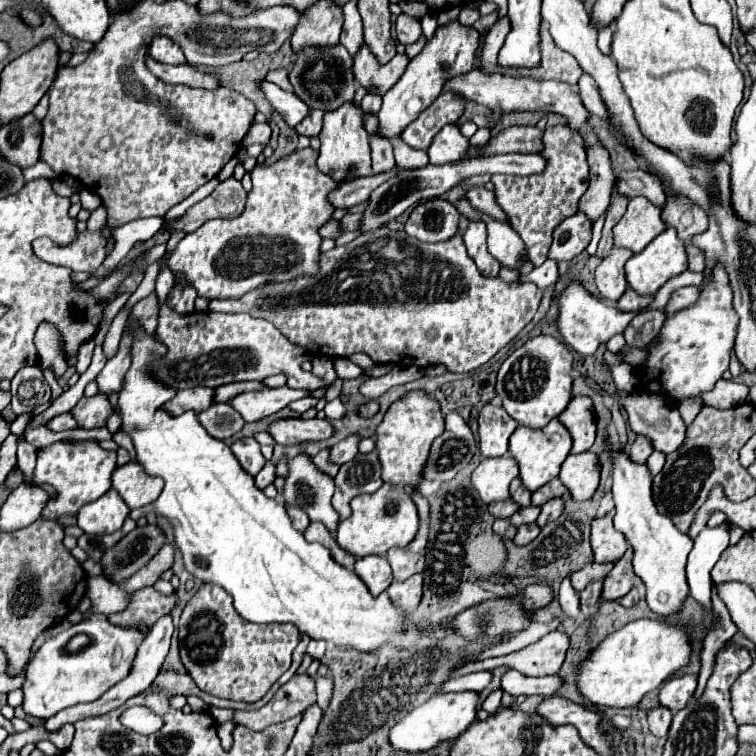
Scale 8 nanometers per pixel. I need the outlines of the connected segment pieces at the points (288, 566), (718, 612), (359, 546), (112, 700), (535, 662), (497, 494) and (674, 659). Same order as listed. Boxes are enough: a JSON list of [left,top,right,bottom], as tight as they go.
[[119,329,553,653],[693,586,738,698],[337,483,419,557],[45,617,173,733],[450,631,569,678],[471,453,519,503],[575,619,691,709]]

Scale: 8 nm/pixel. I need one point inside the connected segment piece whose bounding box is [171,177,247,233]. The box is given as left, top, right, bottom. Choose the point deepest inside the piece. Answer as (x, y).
(228, 200)

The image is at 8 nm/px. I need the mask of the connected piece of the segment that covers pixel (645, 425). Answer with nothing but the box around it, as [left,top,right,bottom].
[619,391,685,453]

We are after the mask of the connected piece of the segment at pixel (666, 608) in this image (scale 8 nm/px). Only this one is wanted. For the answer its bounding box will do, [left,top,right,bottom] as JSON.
[611,451,693,617]

